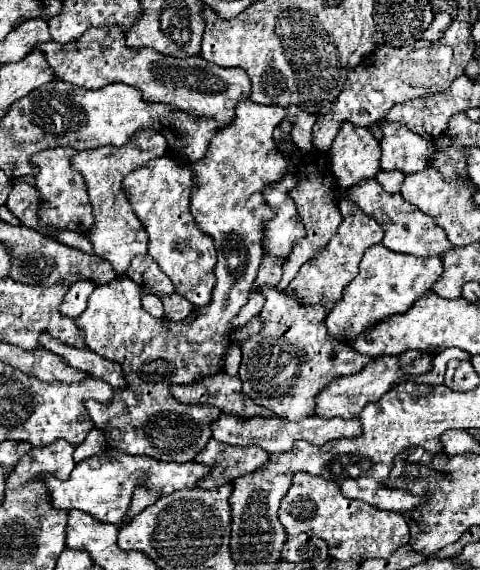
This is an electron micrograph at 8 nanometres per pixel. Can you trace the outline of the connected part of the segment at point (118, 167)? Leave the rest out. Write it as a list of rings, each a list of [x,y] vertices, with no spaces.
[[[143,129],[123,147],[101,147],[95,151],[79,151],[71,159],[73,167],[83,175],[87,183],[89,199],[93,205],[95,223],[87,231],[87,237],[93,243],[93,253],[97,257],[107,259],[117,275],[123,275],[127,271],[133,257],[147,253],[147,231],[143,231],[143,223],[139,223],[139,217],[131,209],[131,203],[121,183],[131,171],[139,169],[149,159],[163,157],[165,153],[167,153],[165,137],[153,129],[151,131]]]

